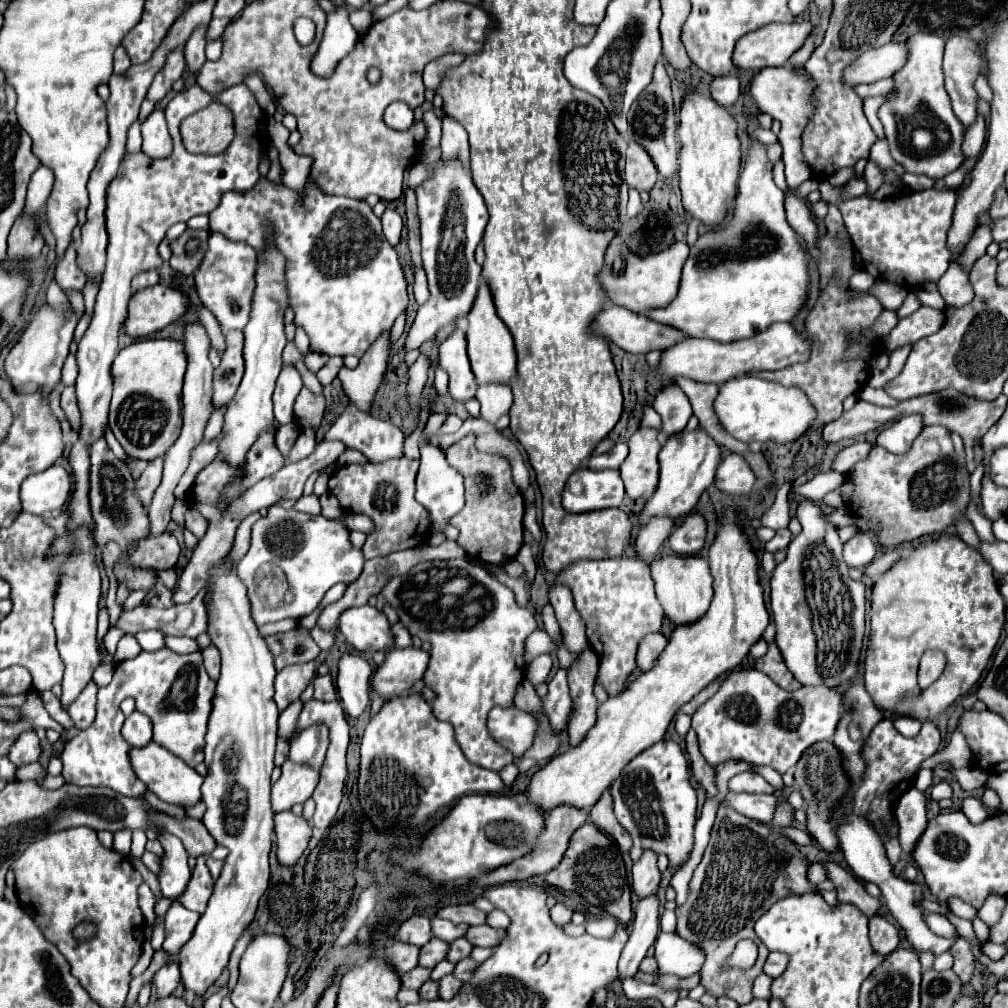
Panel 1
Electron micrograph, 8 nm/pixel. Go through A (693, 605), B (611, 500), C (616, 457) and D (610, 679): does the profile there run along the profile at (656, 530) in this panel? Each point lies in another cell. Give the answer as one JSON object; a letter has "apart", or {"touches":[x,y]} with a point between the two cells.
{"A":{"touches":[655,559]},"B":"apart","C":"apart","D":{"touches":[642,559]}}

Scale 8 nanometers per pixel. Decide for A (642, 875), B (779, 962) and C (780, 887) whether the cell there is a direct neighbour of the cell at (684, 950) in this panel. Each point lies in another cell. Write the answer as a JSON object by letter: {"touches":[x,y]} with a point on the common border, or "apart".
{"A":"apart","B":"apart","C":{"touches":[696,947]}}

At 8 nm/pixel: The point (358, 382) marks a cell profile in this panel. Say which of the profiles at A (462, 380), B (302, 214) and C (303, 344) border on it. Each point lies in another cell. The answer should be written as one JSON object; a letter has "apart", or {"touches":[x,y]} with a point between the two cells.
{"A":"apart","B":{"touches":[373,342]},"C":"apart"}

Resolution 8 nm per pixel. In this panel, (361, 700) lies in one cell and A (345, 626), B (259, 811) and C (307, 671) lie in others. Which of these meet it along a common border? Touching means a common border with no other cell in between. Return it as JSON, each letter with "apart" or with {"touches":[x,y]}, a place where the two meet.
{"A":{"touches":[357,652]},"B":"apart","C":"apart"}

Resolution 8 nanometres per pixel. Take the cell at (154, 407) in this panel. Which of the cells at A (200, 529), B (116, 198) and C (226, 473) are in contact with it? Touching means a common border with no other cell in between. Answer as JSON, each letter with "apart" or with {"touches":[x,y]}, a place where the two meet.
{"A":"apart","B":{"touches":[112,388]},"C":"apart"}

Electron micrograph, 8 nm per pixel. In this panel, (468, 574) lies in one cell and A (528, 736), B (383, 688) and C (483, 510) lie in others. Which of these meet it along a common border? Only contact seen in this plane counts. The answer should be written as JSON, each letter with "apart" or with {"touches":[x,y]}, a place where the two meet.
{"A":{"touches":[491,737]},"B":{"touches":[427,665]},"C":{"touches":[473,561]}}

